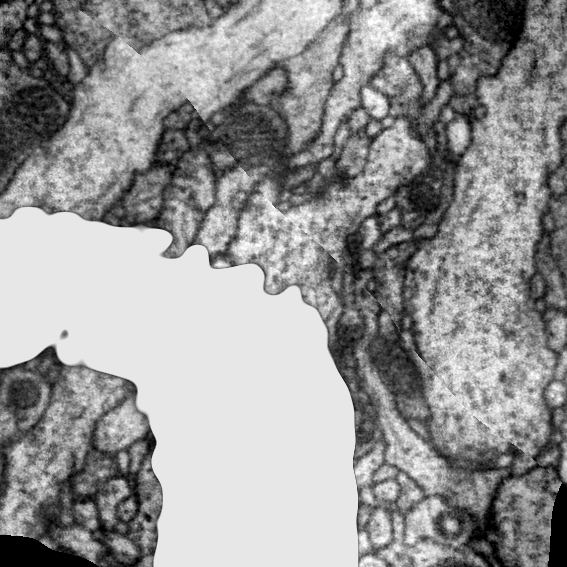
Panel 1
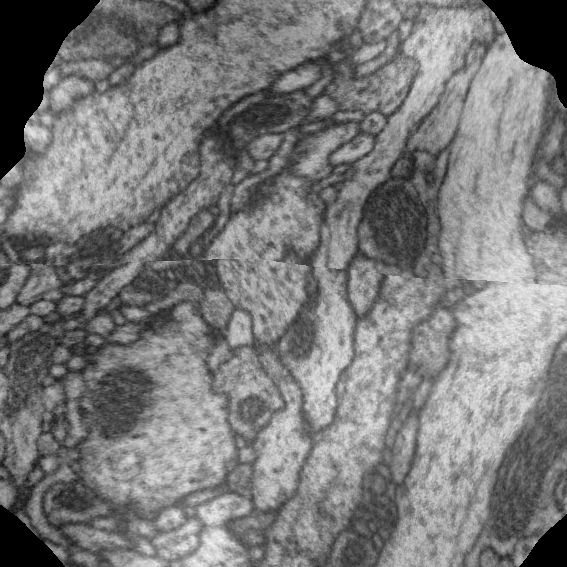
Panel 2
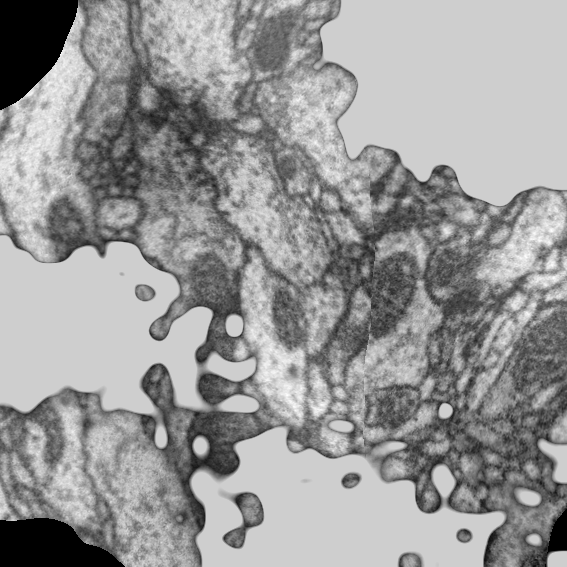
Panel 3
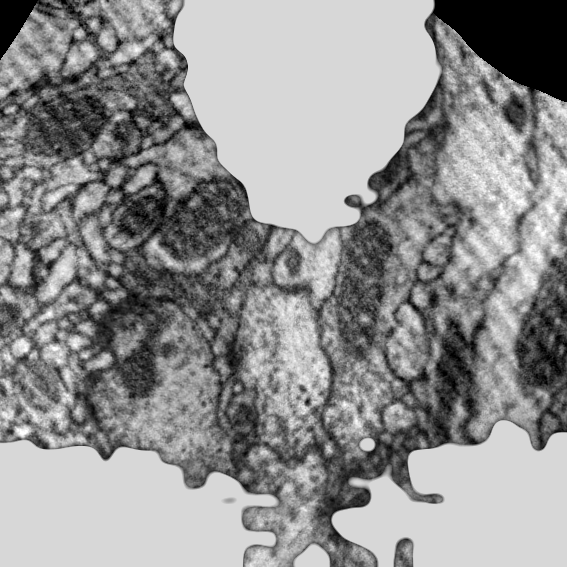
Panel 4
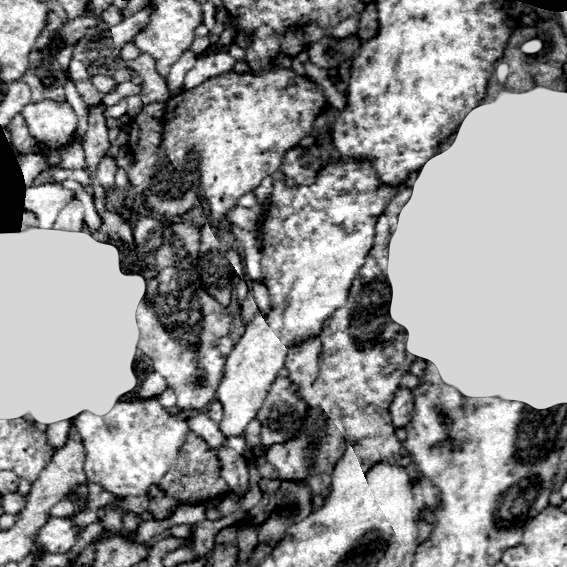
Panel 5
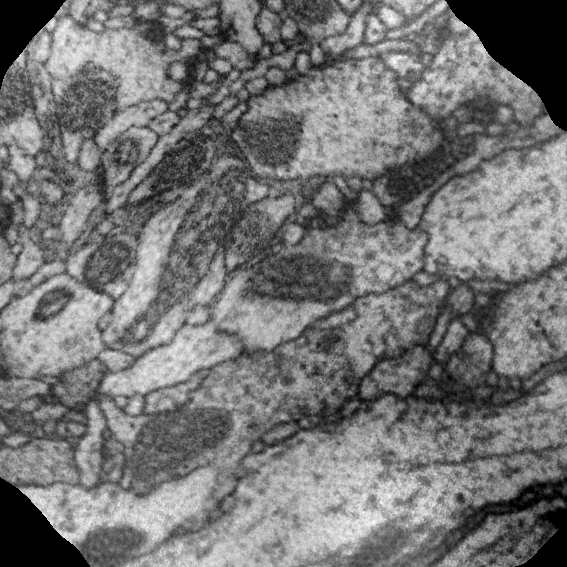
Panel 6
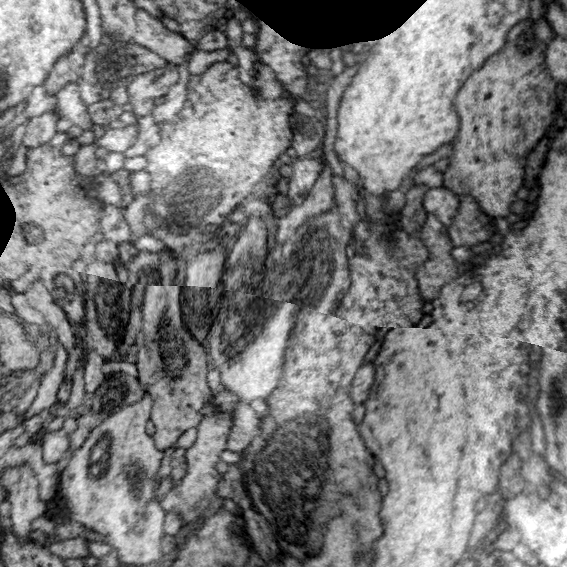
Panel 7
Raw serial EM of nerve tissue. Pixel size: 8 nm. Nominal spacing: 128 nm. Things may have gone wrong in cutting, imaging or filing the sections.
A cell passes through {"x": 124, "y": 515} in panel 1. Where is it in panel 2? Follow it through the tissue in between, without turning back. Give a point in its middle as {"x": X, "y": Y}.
{"x": 170, "y": 517}

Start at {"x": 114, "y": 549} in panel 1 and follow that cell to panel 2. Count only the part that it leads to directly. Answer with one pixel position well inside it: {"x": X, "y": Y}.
{"x": 93, "y": 539}

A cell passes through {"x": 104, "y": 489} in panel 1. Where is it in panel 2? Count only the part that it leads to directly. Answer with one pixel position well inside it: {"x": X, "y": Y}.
{"x": 175, "y": 543}

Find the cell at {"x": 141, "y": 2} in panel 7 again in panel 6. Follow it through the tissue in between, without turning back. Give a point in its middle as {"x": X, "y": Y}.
{"x": 391, "y": 19}

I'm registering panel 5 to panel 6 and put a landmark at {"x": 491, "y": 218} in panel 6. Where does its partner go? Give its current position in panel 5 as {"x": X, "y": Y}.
{"x": 391, "y": 115}

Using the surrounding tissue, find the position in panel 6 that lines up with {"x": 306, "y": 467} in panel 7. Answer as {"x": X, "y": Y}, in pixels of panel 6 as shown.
{"x": 185, "y": 446}

